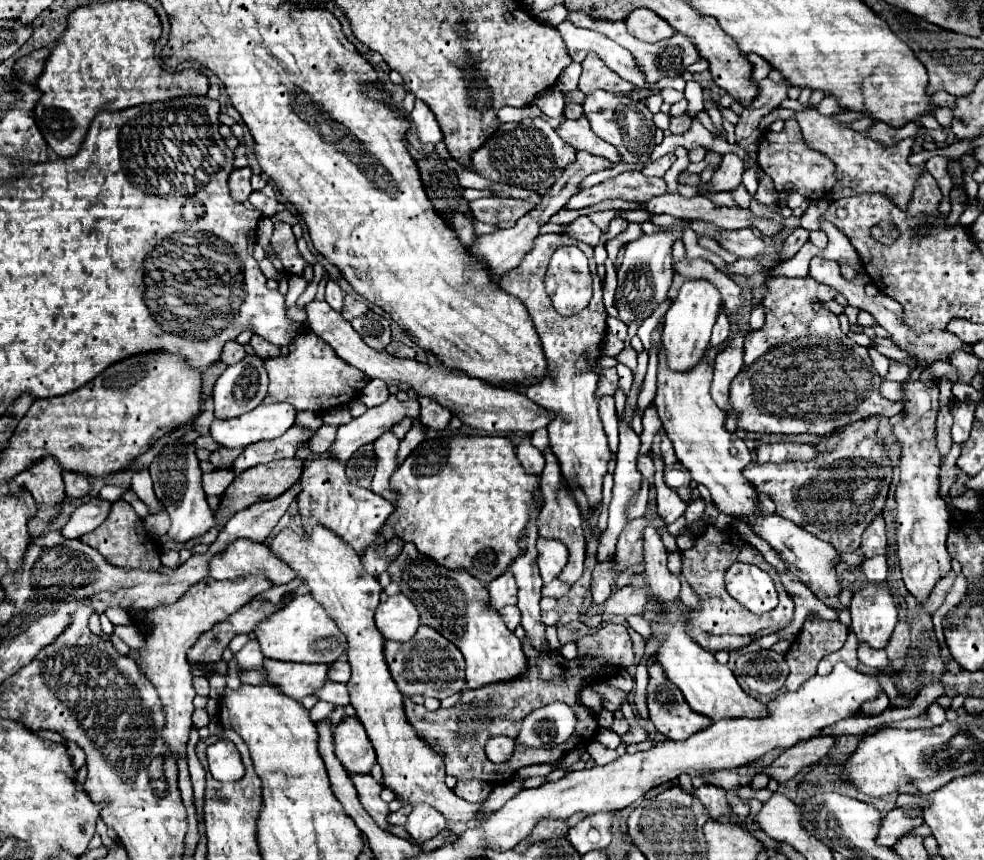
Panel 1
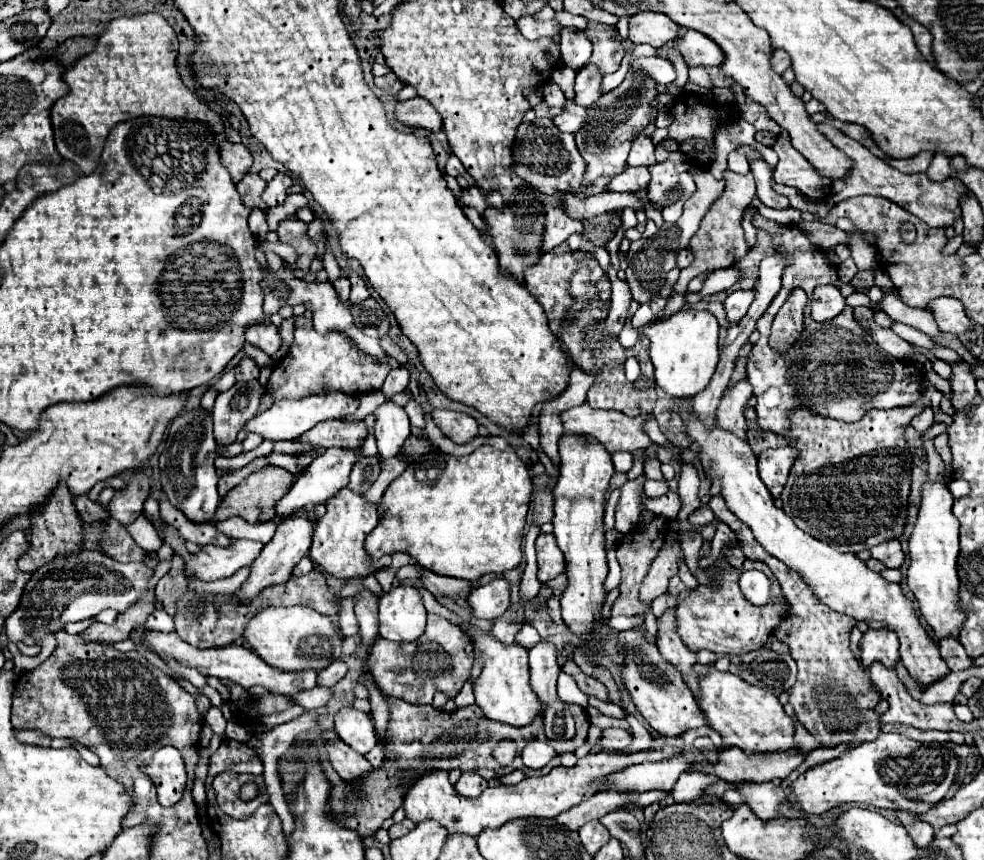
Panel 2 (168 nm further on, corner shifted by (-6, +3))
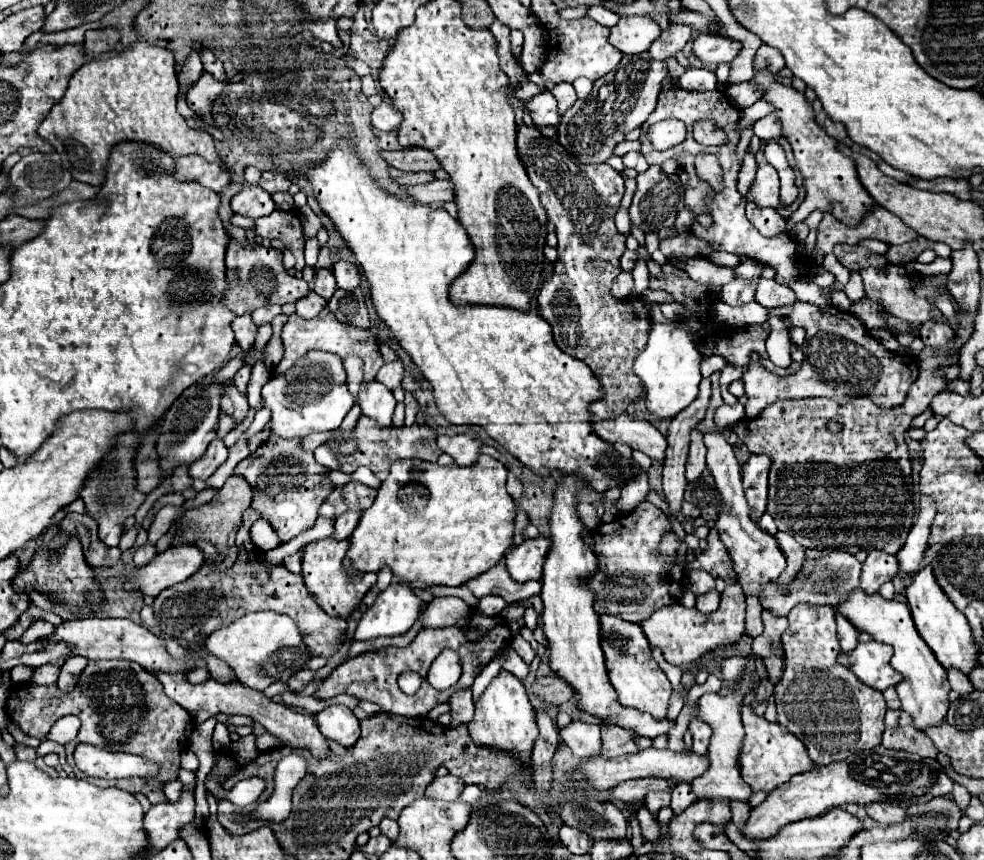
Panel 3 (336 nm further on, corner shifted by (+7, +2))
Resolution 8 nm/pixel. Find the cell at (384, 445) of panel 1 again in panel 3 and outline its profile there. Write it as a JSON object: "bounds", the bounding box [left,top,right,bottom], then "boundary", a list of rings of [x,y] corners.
{"bounds":[358,382,396,426],"boundary":[[[362,382],[360,392],[358,392],[358,404],[362,412],[370,418],[374,418],[382,426],[392,424],[392,412],[396,406],[396,398],[392,392],[384,386],[374,382]]]}

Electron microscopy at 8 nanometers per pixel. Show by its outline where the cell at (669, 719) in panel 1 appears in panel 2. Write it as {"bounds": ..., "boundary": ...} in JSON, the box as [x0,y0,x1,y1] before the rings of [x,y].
{"bounds":[619,629,705,735],"boundary":[[[629,629],[619,633],[619,647],[625,653],[625,667],[621,669],[623,683],[629,689],[639,713],[659,735],[681,735],[689,729],[705,725],[705,715],[699,711],[695,697],[683,683],[677,667],[671,667],[671,663],[659,655],[655,645],[647,643],[641,633]]]}

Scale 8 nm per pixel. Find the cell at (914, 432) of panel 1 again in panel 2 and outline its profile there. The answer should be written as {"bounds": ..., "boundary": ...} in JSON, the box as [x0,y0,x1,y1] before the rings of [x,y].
{"bounds":[907,479,965,639],"boundary":[[[927,479],[921,485],[921,505],[919,515],[909,537],[909,571],[907,585],[913,591],[923,619],[935,631],[939,639],[959,635],[961,623],[965,621],[959,611],[959,579],[957,579],[957,555],[959,555],[959,521],[951,513],[953,497],[941,479]]]}

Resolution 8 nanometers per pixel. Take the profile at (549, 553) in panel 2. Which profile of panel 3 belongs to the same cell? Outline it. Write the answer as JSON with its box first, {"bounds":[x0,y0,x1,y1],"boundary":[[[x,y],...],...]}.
{"bounds":[504,538,550,582],"boundary":[[[534,538],[524,540],[520,546],[510,548],[504,556],[506,568],[516,582],[540,580],[542,564],[546,562],[546,552],[550,550],[550,538]]]}

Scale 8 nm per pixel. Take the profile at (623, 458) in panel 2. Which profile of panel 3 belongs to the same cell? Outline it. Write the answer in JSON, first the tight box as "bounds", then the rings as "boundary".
{"bounds":[618,472,648,512],"boundary":[[[642,472],[642,474],[638,474],[636,478],[634,478],[634,482],[630,482],[630,484],[624,484],[624,488],[622,488],[622,496],[620,496],[620,500],[618,500],[618,510],[620,512],[632,512],[638,504],[642,504],[642,502],[646,502],[646,496],[648,496],[648,478],[646,478],[646,474]]]}

